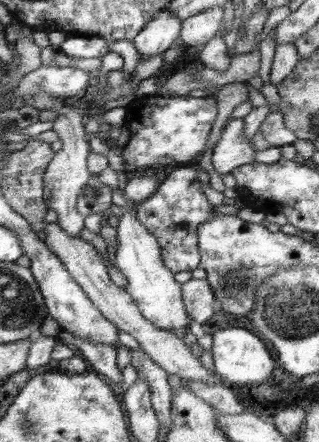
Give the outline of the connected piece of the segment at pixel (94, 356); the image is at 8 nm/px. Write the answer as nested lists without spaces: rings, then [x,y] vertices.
[[[64,327],[59,328],[56,339],[64,344],[74,344],[75,348],[82,352],[82,358],[90,364],[90,370],[103,374],[104,377],[110,378],[110,382],[123,388],[122,369],[118,365],[115,348],[96,341],[83,341]]]

